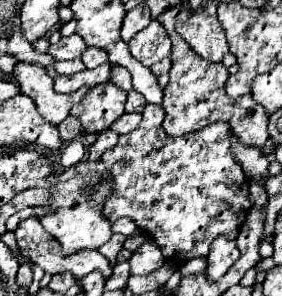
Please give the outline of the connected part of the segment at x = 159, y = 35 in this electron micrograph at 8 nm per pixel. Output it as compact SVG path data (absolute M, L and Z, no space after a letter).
M156 20L150 22L144 30L140 30L130 42L130 54L138 58L144 66L152 66L154 62L160 62L170 56L170 38L164 30L164 26Z

